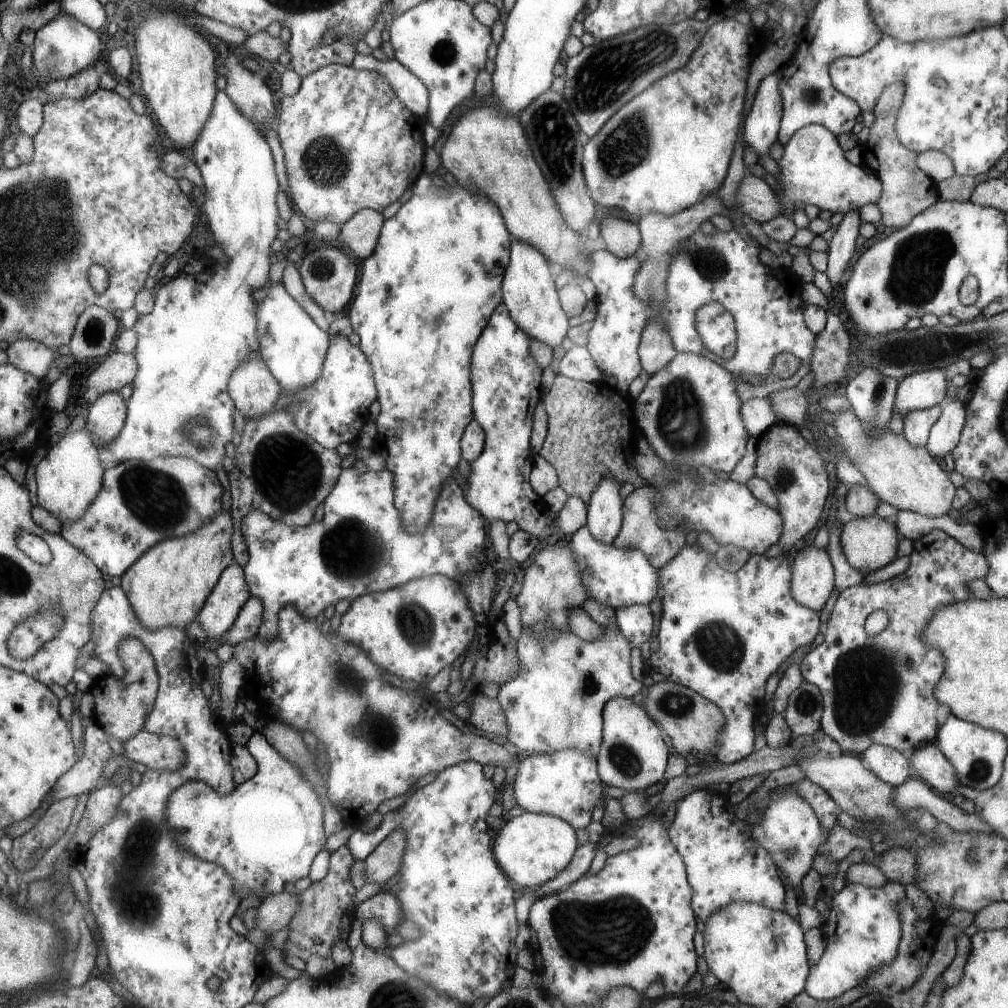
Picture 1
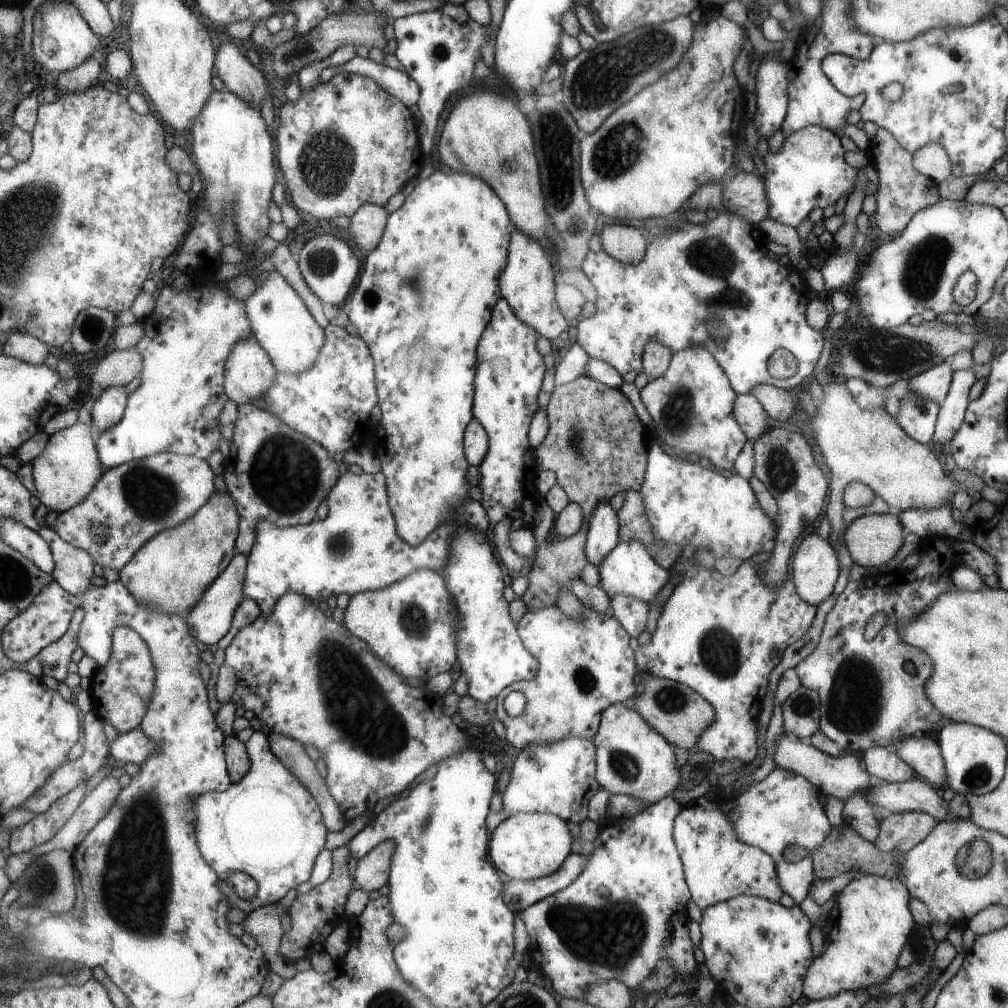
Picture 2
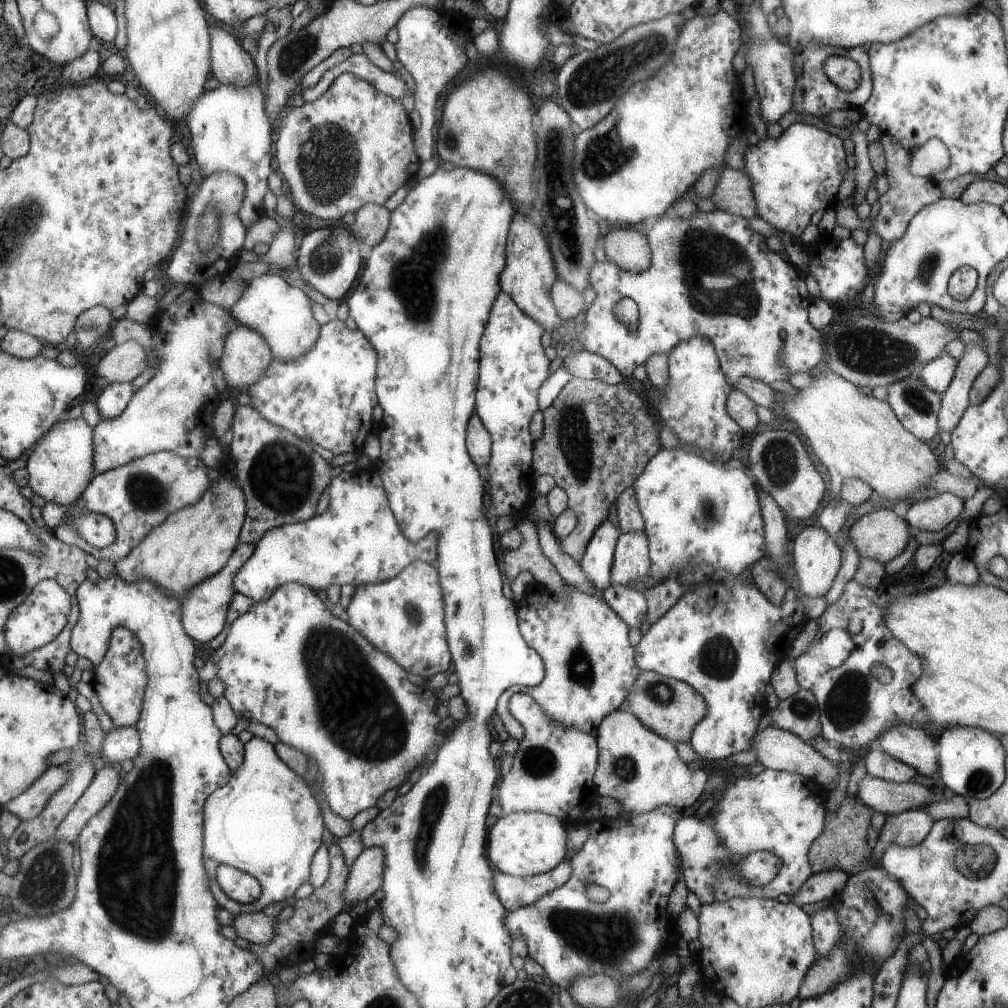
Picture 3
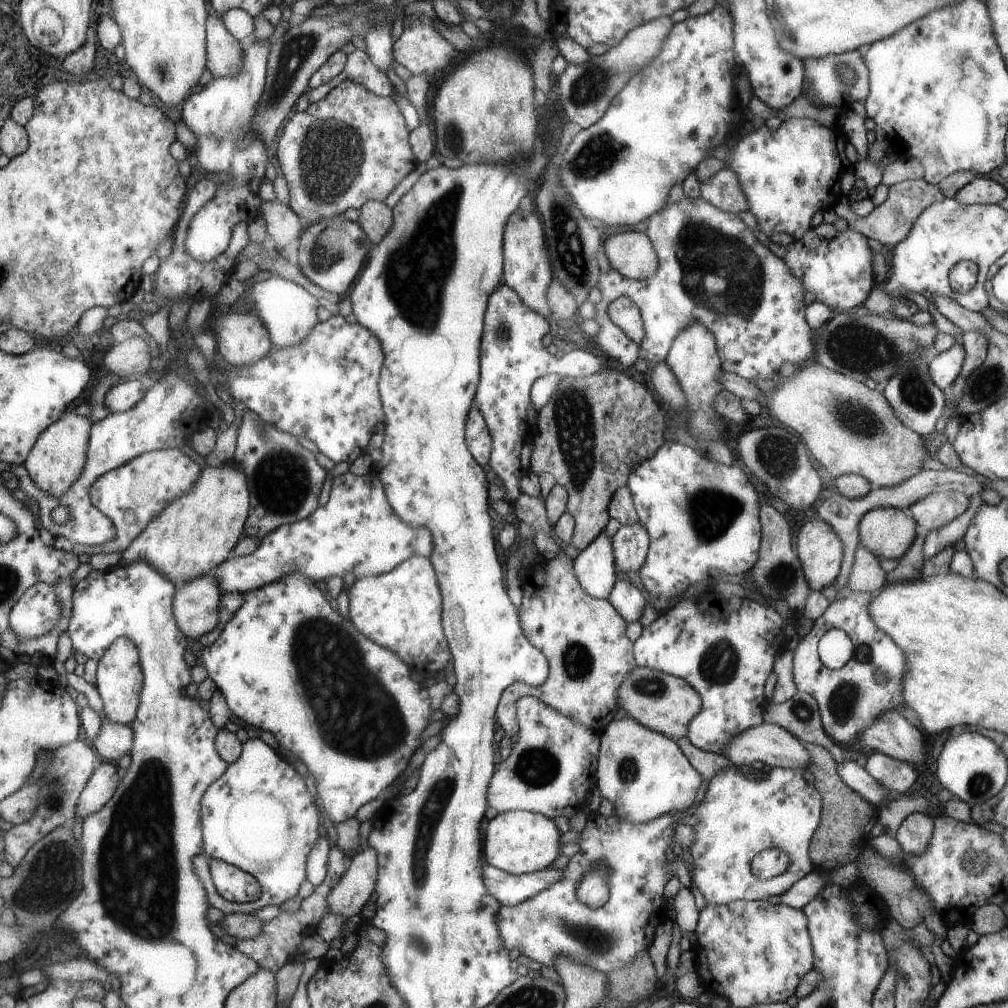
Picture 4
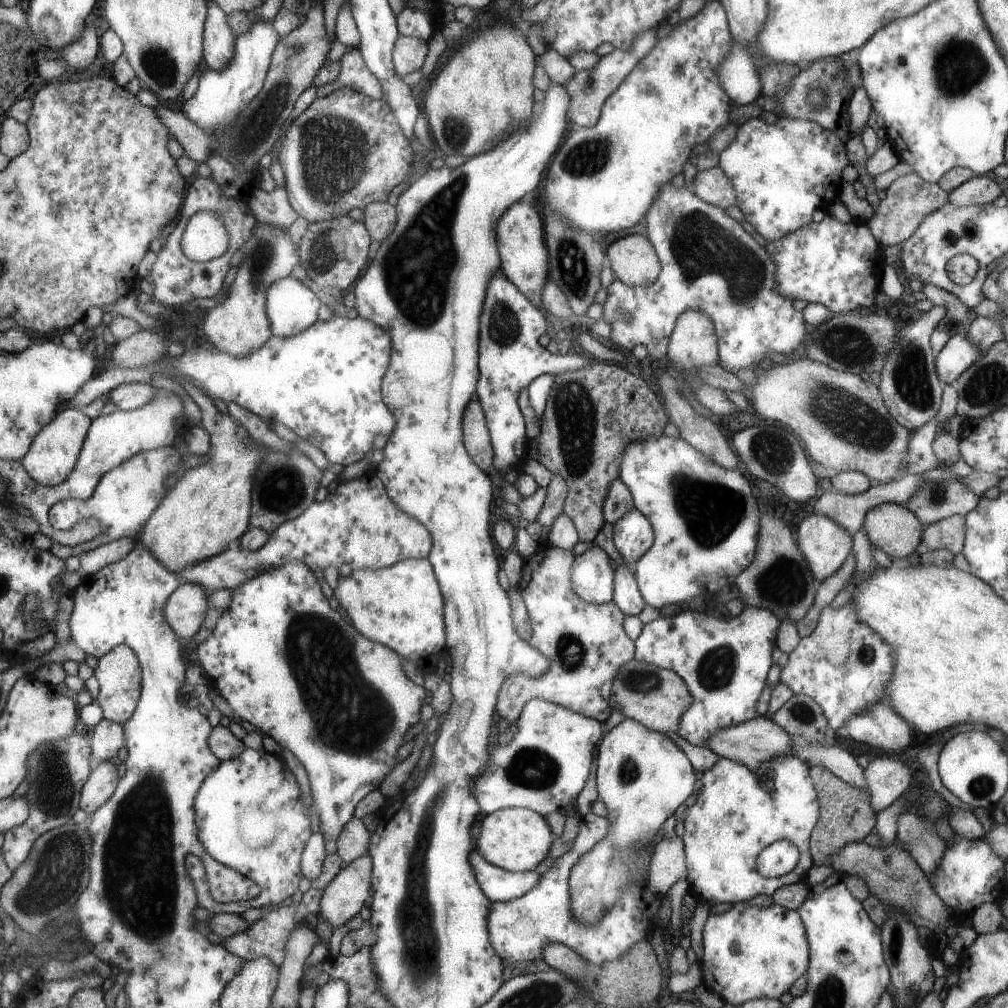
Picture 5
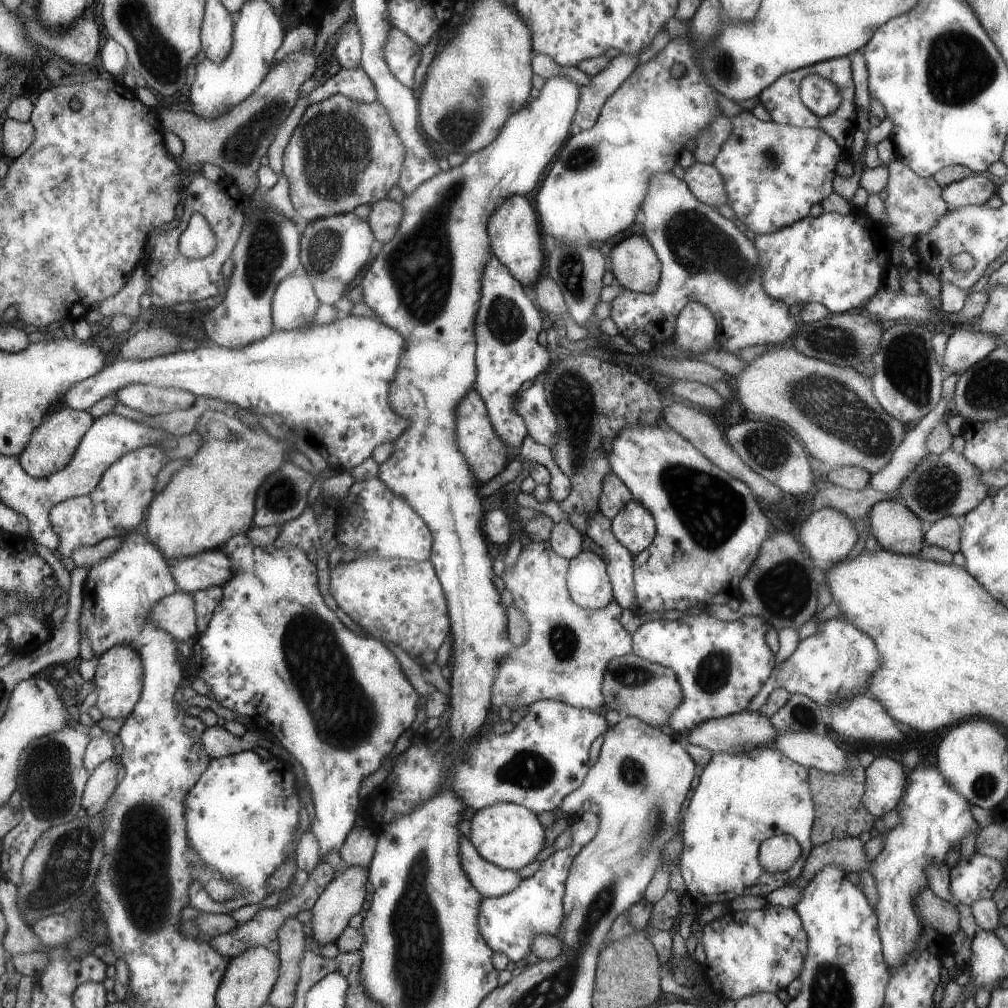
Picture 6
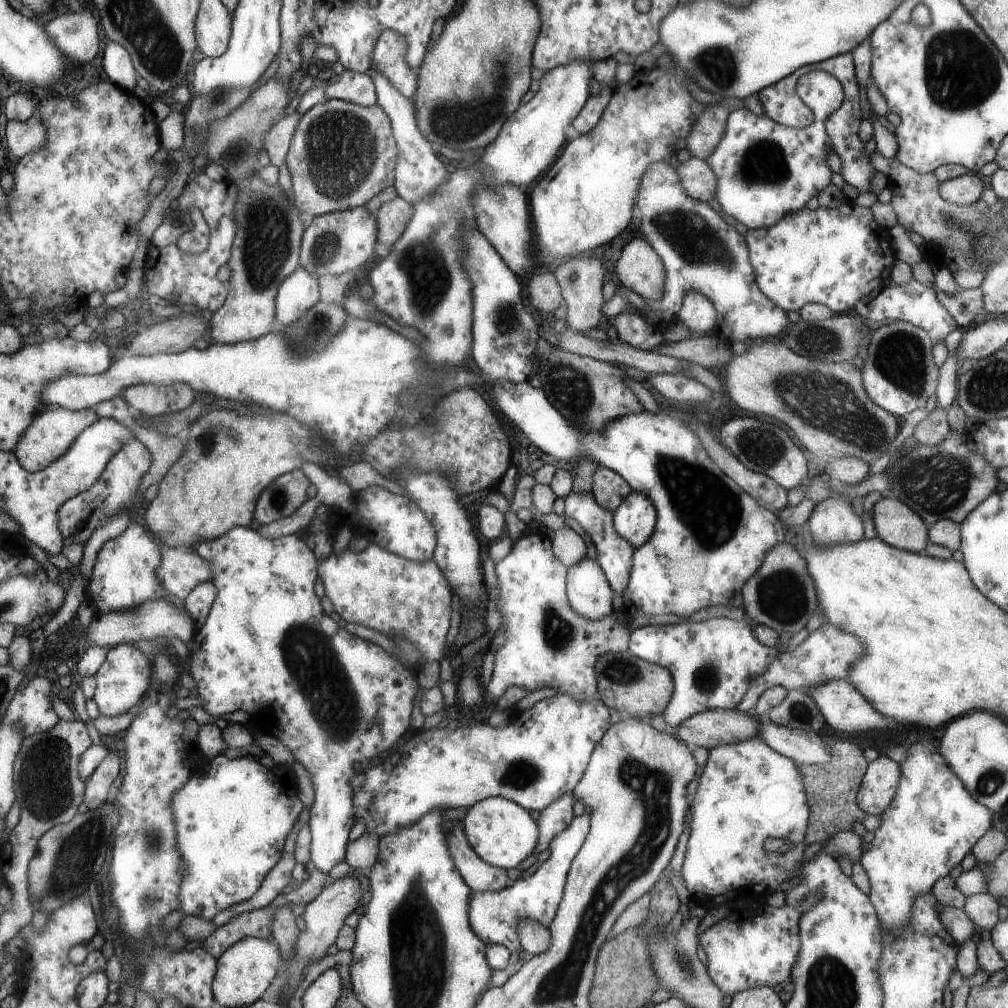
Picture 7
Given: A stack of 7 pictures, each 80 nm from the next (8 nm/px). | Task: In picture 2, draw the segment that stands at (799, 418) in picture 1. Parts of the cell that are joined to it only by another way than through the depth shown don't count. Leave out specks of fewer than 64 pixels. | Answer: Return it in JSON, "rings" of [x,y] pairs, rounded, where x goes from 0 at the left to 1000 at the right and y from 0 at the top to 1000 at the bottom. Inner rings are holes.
{"rings":[[[764,382],[747,383],[743,392],[755,401],[759,410],[767,417],[781,417],[792,401],[790,391]]]}

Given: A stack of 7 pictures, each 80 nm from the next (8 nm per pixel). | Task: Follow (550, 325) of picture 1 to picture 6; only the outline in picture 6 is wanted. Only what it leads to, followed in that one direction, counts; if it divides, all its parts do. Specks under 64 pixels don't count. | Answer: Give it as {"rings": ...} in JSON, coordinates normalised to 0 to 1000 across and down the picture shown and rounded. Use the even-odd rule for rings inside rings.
{"rings":[[[515,193],[500,197],[500,200],[486,213],[485,220],[482,221],[482,228],[485,232],[488,252],[495,260],[500,261],[505,272],[523,287],[533,278],[533,272],[537,270],[537,262],[539,262],[533,214],[529,206],[525,204],[525,200]]]}

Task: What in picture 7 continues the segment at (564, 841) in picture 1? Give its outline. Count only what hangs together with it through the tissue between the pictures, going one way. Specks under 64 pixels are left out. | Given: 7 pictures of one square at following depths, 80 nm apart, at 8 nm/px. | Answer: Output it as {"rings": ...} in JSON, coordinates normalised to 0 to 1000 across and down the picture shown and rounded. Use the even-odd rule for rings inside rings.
{"rings":[[[483,791],[464,801],[458,822],[465,839],[478,854],[503,863],[512,860],[519,851],[527,848],[527,843],[531,843],[533,820],[525,806],[513,797],[497,791]]]}

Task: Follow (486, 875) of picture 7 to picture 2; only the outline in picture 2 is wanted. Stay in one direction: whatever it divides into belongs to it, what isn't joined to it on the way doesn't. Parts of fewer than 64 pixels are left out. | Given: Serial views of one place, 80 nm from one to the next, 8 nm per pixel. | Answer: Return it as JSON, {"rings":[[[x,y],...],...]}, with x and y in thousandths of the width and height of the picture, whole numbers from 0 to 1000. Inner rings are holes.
{"rings":[[[564,847],[556,862],[545,869],[521,874],[503,870],[497,881],[497,891],[501,891],[501,899],[505,899],[505,903],[515,905],[564,879],[572,871],[572,867],[578,863],[578,859],[580,859],[580,849]]]}

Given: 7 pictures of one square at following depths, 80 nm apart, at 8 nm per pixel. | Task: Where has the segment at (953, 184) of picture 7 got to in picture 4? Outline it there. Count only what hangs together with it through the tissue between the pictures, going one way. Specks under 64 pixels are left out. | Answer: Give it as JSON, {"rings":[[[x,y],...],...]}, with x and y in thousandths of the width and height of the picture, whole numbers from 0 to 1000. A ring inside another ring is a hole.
{"rings":[[[968,175],[953,186],[945,197],[954,203],[989,203],[992,198],[999,194],[997,188],[989,183],[989,177],[981,179],[981,175]]]}

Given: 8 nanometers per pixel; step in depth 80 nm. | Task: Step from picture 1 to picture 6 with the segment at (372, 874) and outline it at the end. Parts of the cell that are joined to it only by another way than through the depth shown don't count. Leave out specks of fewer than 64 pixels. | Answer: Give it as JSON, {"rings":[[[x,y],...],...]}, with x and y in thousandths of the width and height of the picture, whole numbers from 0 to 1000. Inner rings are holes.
{"rings":[[[354,858],[342,860],[318,888],[317,893],[309,903],[311,933],[316,941],[324,935],[332,936],[338,926],[345,921],[348,909],[352,909],[360,903],[360,897],[364,893],[364,875],[367,875],[366,861]]]}

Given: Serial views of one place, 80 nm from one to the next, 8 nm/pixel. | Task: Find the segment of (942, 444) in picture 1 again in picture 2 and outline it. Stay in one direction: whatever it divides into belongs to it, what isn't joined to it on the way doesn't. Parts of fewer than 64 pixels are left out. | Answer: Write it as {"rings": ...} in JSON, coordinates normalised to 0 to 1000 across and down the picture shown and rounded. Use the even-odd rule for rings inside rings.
{"rings":[[[962,361],[958,366],[949,367],[944,371],[944,380],[940,391],[931,401],[931,411],[927,421],[923,440],[933,442],[941,438],[953,423],[955,413],[961,401],[961,385],[966,381],[967,373]]]}

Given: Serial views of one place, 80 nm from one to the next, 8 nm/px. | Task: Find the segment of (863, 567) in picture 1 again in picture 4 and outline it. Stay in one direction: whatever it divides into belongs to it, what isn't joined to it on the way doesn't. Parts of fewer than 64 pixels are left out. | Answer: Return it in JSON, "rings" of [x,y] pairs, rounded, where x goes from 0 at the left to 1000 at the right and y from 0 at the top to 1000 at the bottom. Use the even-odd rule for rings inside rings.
{"rings":[[[876,503],[861,506],[850,519],[849,527],[851,530],[851,538],[860,543],[862,548],[866,549],[871,555],[892,555],[895,552],[906,534],[906,524],[908,517],[906,514],[900,514],[894,505],[886,503]]]}

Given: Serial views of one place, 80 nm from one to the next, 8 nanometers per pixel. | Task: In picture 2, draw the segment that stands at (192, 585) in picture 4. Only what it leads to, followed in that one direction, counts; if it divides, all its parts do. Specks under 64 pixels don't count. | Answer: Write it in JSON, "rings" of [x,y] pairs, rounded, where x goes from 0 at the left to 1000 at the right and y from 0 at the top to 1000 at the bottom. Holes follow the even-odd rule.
{"rings":[[[239,548],[234,549],[229,561],[211,575],[211,579],[207,579],[207,583],[203,585],[199,595],[186,609],[185,616],[187,617],[190,633],[194,633],[195,636],[203,640],[211,640],[217,638],[217,635],[227,628],[233,605],[235,605],[235,601],[239,599],[239,595],[244,591],[241,579],[243,579],[243,569],[247,556],[248,552],[243,552]]]}

